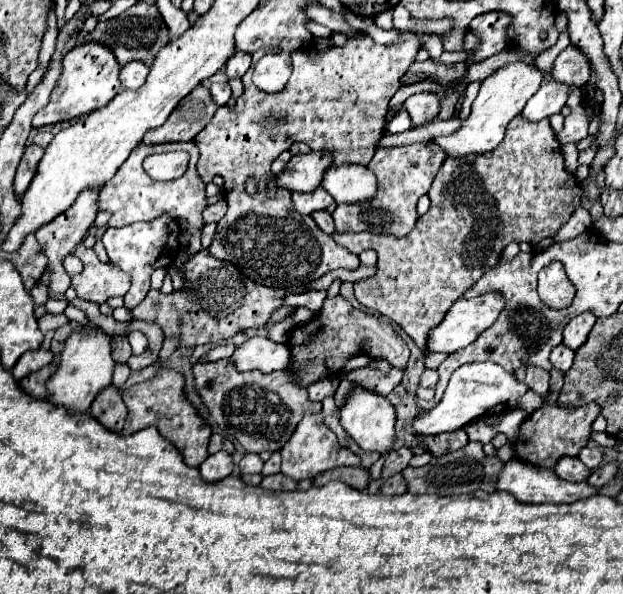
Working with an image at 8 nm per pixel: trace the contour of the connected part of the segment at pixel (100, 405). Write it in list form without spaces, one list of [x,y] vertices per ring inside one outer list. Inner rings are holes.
[[[107,386],[103,392],[99,392],[97,398],[93,400],[89,412],[99,422],[103,422],[103,426],[107,426],[109,430],[115,430],[115,432],[121,432],[125,418],[127,418],[127,406],[123,404],[121,394],[115,386]]]

